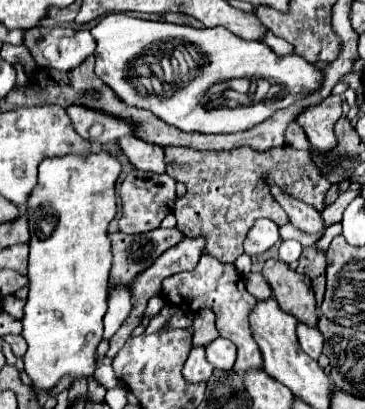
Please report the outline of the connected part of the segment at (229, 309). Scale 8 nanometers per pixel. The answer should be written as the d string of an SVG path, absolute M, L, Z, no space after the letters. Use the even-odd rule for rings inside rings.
M201 256L199 264L191 272L175 274L163 282L163 298L185 310L185 312L199 312L201 308L213 308L217 316L217 330L223 338L231 340L237 346L237 362L235 362L235 374L243 376L247 370L257 370L263 368L263 356L259 346L253 340L251 334L251 324L249 324L249 314L257 304L257 298L251 296L245 290L243 278L235 272L231 264L219 264L213 256Z

